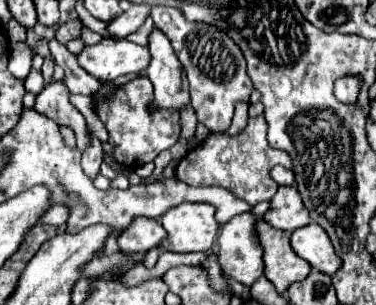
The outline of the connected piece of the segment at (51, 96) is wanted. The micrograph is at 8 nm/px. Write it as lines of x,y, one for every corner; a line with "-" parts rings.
50,83
46,89
42,89
42,93
36,97
34,109
38,113
50,117
58,125
72,127
76,133
80,153
86,149
86,145
90,143
90,137
86,131
86,121
82,119
80,111
76,107
72,107
72,103
68,101
68,89
64,83

